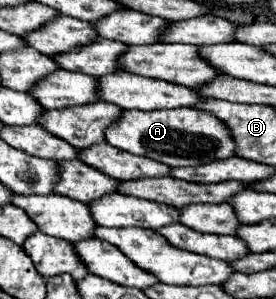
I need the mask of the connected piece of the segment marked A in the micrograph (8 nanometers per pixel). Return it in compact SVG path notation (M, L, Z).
M190 107L122 111L122 115L104 131L104 139L112 147L150 157L168 167L198 167L202 163L234 155L234 141L226 133L226 127L222 127L218 119L212 119L212 115L206 115L204 111L194 111Z

